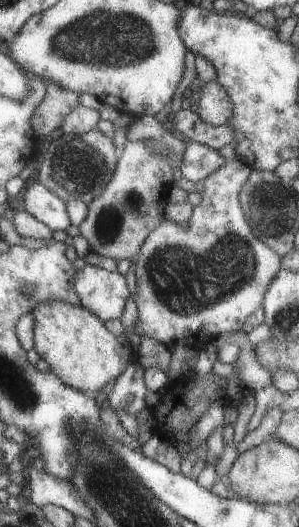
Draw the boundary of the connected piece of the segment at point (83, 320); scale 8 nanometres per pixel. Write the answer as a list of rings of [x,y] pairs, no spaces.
[[[61,301],[43,303],[33,311],[33,317],[37,323],[35,325],[34,351],[49,365],[49,371],[56,373],[61,381],[77,390],[93,394],[102,391],[121,376],[133,362],[133,357],[127,353],[117,337],[105,327],[105,321],[101,317],[97,317],[95,313],[87,311],[82,305],[75,307],[71,303],[61,303]]]

